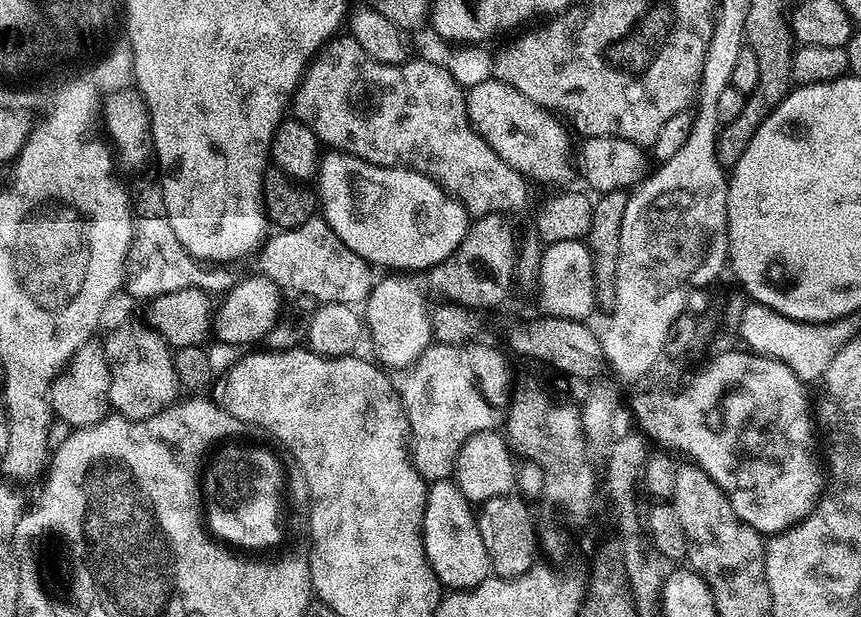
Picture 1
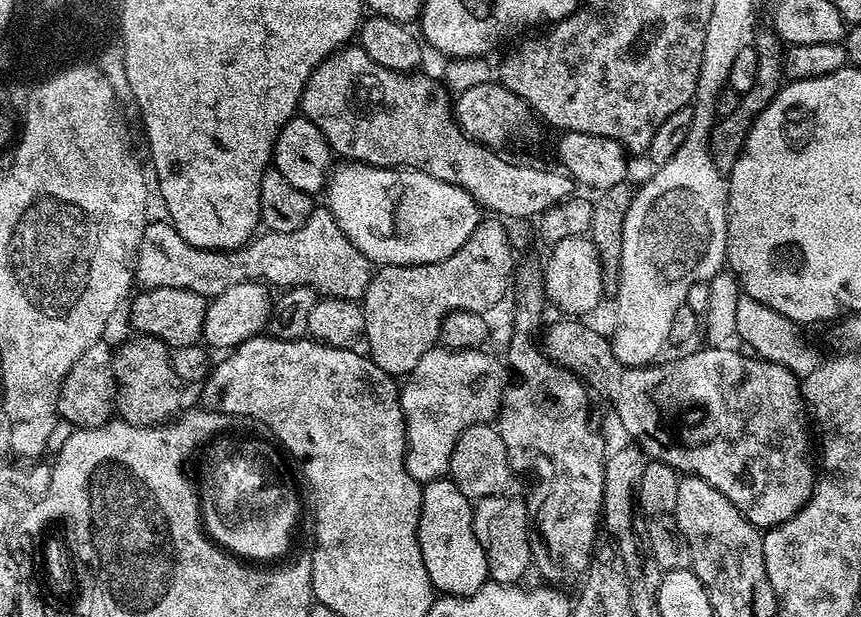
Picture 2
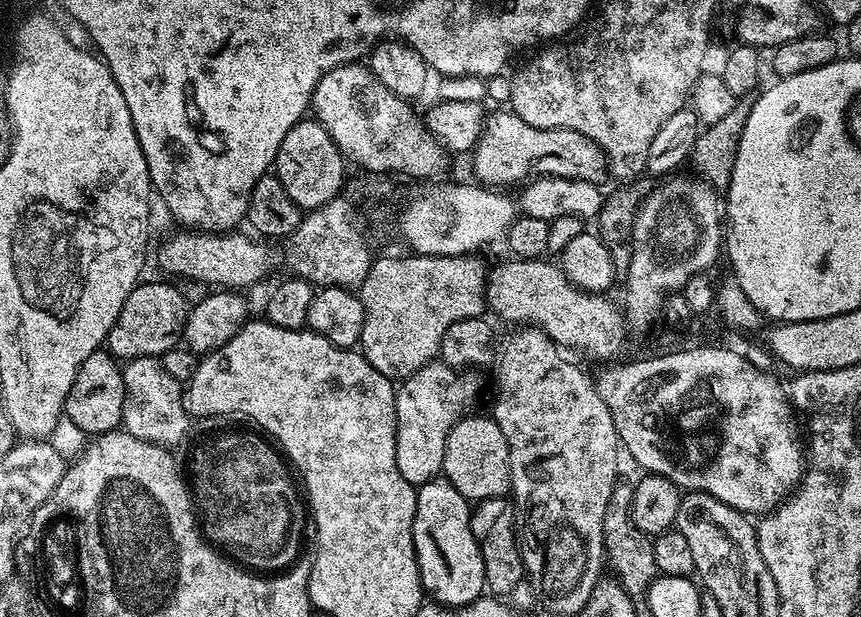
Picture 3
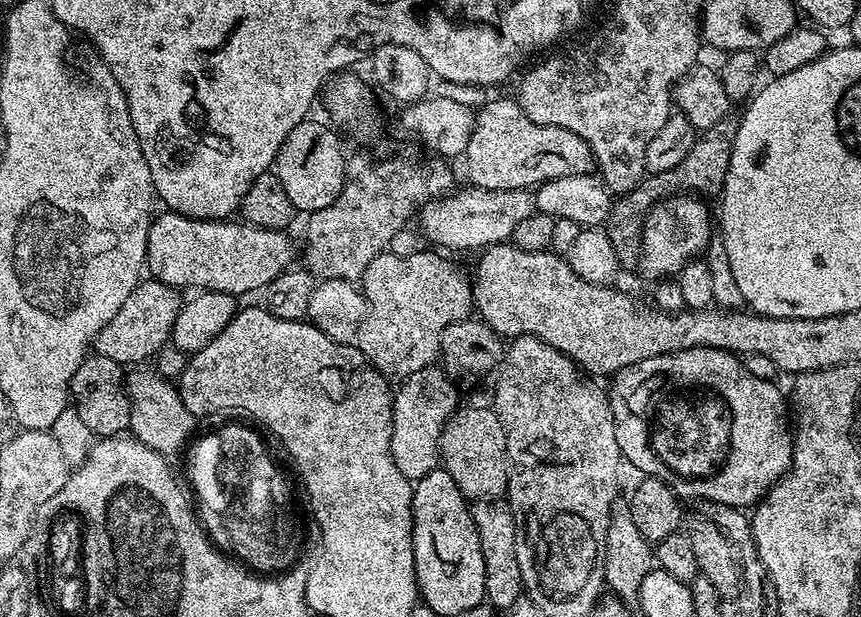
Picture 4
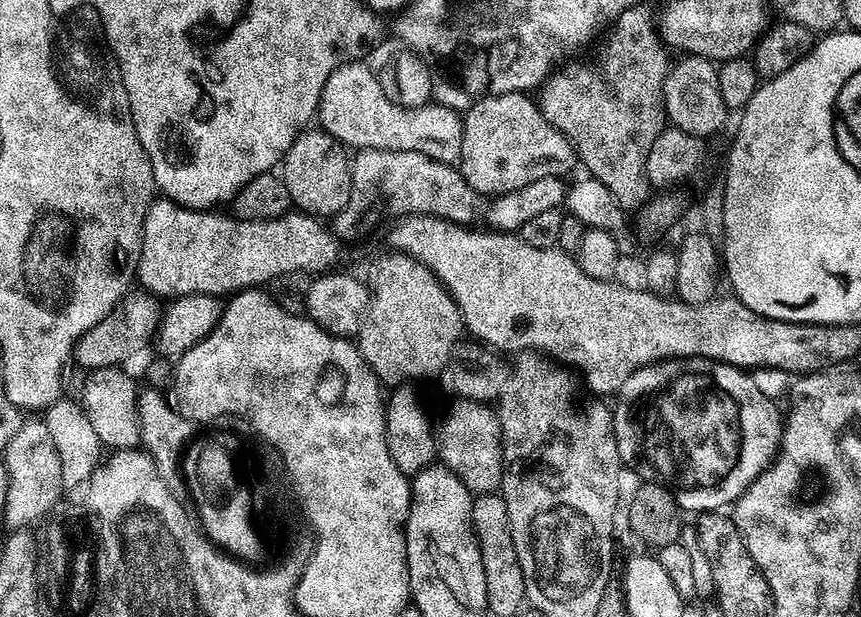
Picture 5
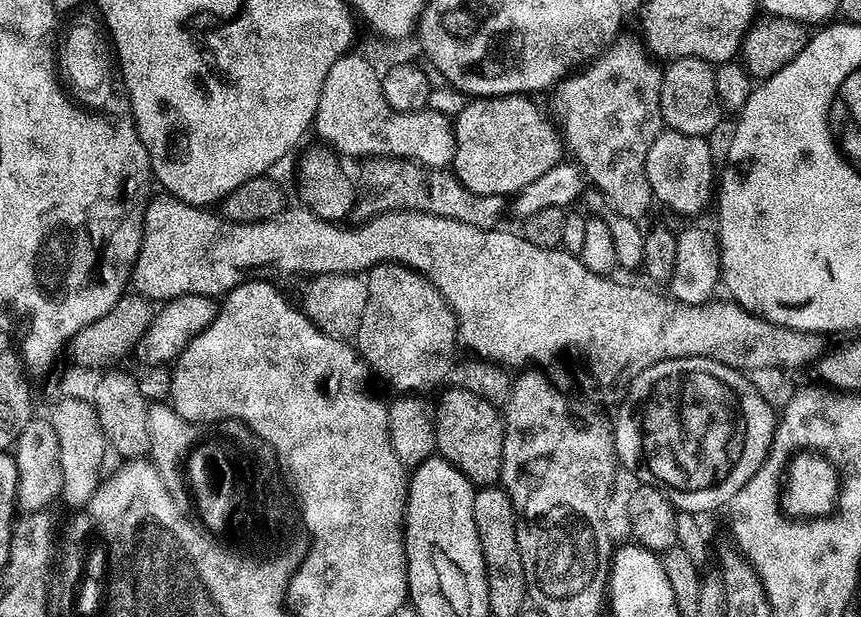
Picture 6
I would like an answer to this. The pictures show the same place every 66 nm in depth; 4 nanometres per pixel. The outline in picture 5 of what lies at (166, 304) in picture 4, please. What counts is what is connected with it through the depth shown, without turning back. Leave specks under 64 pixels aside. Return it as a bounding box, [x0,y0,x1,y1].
[74,290,162,370]

